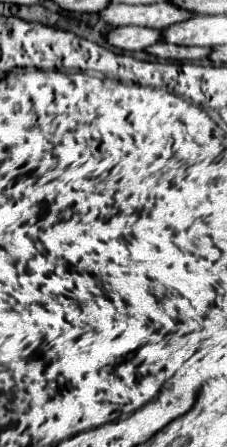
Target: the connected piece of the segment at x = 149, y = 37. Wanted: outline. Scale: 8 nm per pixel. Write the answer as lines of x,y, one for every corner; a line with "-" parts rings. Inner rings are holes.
121,26
109,30
105,34
105,40
109,42
109,46
119,50
145,50
147,46
161,40
161,32
141,26

